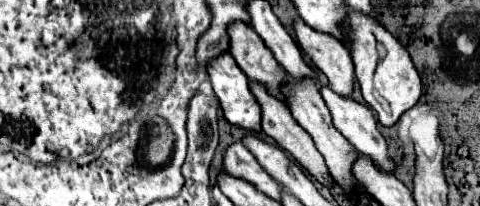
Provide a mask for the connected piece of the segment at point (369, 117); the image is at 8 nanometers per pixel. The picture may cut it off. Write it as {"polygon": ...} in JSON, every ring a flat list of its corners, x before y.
{"polygon":[[321,86,321,96,331,112,335,128,351,140,353,148,379,164,379,168,393,172,395,164,387,156,387,142,377,130,377,120,373,120,373,112,369,106,355,102,353,98,339,96,329,86]]}

